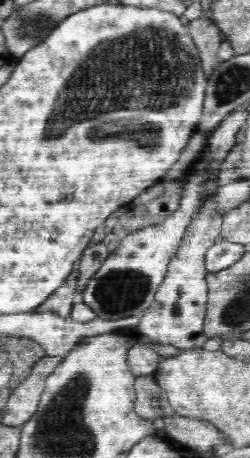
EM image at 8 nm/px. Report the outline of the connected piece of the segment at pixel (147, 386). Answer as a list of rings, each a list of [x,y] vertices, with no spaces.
[[[153,375],[135,377],[134,390],[134,412],[142,420],[159,423],[162,417],[176,415]]]

